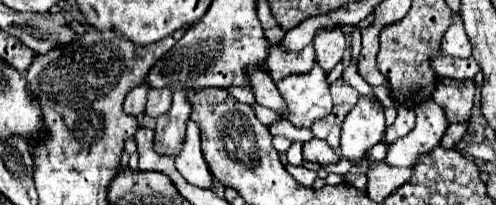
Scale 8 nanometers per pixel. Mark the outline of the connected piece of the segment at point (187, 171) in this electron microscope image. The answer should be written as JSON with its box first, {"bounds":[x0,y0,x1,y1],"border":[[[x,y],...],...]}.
{"bounds":[175,121,215,189],"border":[[[193,121],[187,123],[187,137],[185,137],[181,153],[175,157],[175,165],[177,165],[179,173],[195,187],[213,189],[215,177],[213,177],[213,173],[203,157],[199,129],[193,125]]]}

